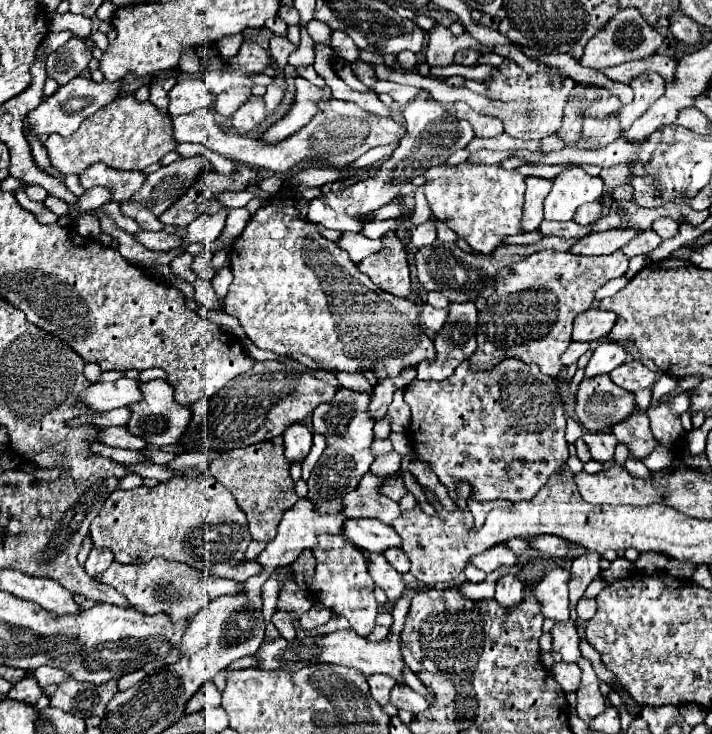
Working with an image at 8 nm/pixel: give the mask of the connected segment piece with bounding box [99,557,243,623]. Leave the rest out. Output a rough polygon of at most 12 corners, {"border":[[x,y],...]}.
{"border":[[163,557],[99,581],[145,615],[195,617],[243,583]]}

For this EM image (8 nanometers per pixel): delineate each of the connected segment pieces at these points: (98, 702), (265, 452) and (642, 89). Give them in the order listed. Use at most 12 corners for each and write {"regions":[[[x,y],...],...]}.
{"regions":[[[67,681],[57,687],[51,707],[75,717],[103,717],[117,693],[103,685]],[[283,447],[223,451],[211,475],[271,541],[299,499]],[[661,75],[631,81],[635,97],[615,117],[627,131],[665,91]]]}

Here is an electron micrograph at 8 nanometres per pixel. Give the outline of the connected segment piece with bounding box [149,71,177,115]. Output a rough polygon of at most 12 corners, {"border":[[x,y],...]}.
{"border":[[165,71],[159,73],[159,81],[151,89],[149,101],[169,115],[167,93],[177,81],[165,79]]}

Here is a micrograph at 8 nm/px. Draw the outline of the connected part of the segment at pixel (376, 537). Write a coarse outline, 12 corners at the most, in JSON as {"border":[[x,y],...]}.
{"border":[[347,519],[343,535],[371,553],[401,547],[393,527]]}

